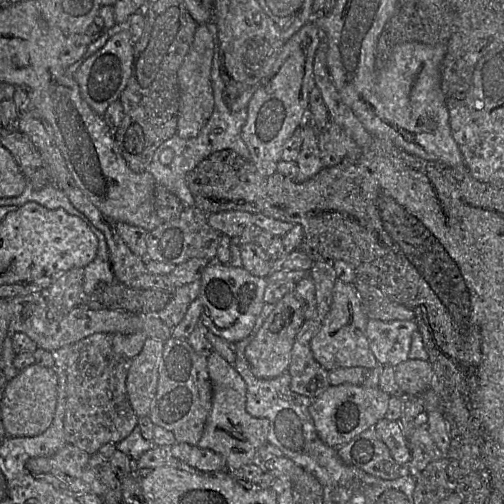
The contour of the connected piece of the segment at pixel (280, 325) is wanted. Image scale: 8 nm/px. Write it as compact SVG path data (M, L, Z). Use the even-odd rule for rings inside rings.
M287 293L276 303L273 311L245 349L250 369L257 378L272 379L288 370L293 343L304 321L302 309L293 293Z

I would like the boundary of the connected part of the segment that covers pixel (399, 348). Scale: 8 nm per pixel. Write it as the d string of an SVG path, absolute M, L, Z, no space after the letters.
M368 320L366 336L370 351L378 365L395 367L408 360L415 331L417 331L417 325L412 320Z

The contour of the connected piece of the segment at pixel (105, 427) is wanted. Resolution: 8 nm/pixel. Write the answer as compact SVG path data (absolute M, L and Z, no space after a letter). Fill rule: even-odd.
M137 332L130 335L121 333L96 333L71 345L66 369L66 403L64 431L67 443L92 455L106 443L125 439L135 428L138 417L134 413L126 391L126 378L133 359L143 348L147 335Z

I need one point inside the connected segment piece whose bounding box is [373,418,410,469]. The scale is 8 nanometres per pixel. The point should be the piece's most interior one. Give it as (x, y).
(390, 432)

